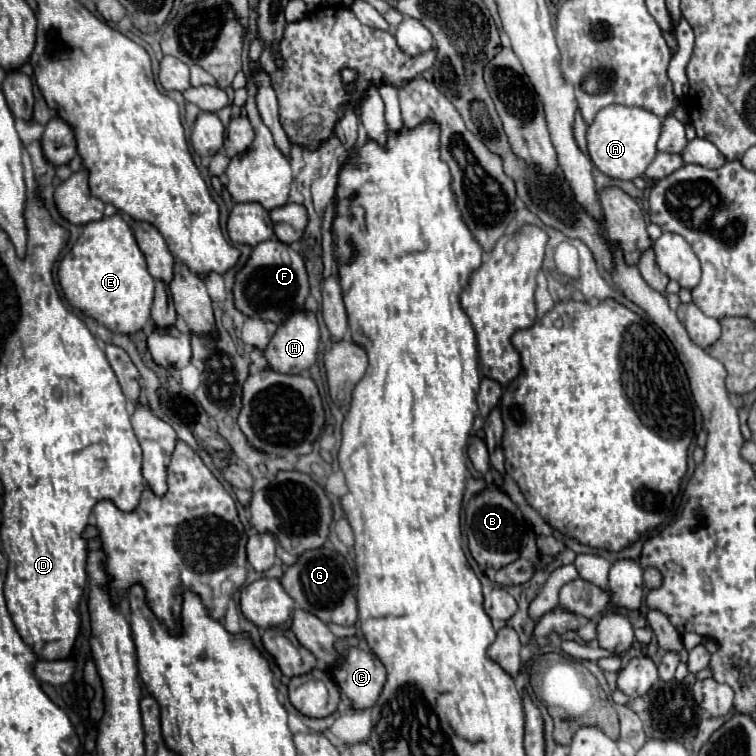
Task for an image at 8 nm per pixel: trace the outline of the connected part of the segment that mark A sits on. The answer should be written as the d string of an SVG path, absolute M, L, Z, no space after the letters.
M612 104L598 112L596 120L588 126L588 154L594 162L594 166L604 172L610 178L620 180L634 180L638 176L644 176L646 168L656 156L656 142L662 132L662 120L644 110L644 108L632 108L632 106L620 106Z

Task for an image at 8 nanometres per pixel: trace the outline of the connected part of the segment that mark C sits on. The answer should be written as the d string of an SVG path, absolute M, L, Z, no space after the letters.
M348 648L344 664L332 668L332 678L338 688L350 698L352 708L366 710L372 708L384 688L386 668L382 662L366 648Z

